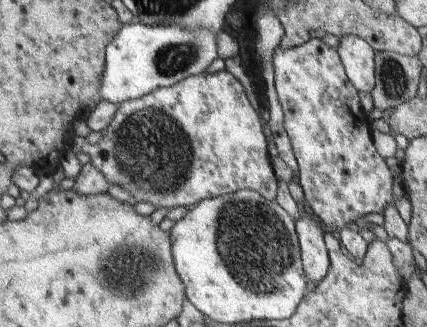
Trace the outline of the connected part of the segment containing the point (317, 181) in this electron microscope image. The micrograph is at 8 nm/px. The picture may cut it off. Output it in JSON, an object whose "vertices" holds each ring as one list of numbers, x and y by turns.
{"vertices":[[309,39,304,45,299,45,297,48,284,49,283,47,277,47,273,54,274,71,276,89,278,92,279,100,284,106,285,122,287,132,292,140,292,147,299,165,298,182,303,187,306,202,312,208,315,216,323,223,328,230,341,231,345,229,347,224,355,222,357,218,367,216,371,212,375,214,384,214,384,210,394,202,393,200,393,174,387,166,387,160,377,152,375,144,373,144,373,136,371,135,370,122,368,116,362,107,360,99,360,92,358,88,349,80,348,73,345,70,345,65,339,56,338,49,331,48,325,42,321,42,320,39]]}

